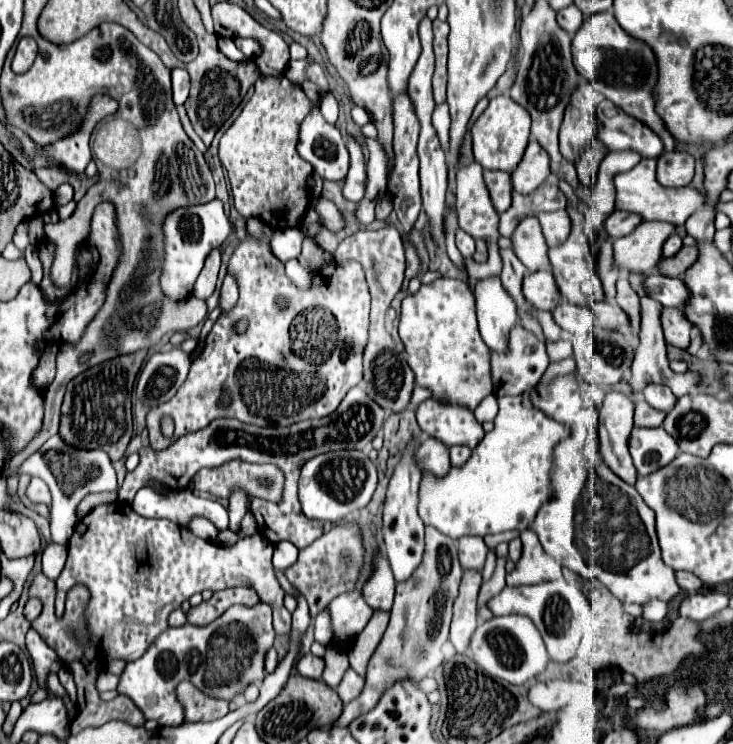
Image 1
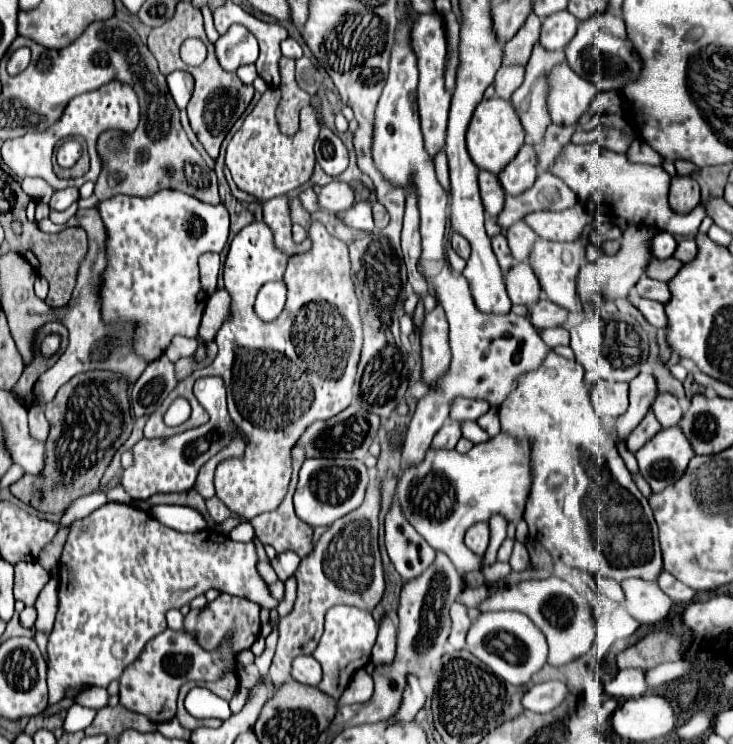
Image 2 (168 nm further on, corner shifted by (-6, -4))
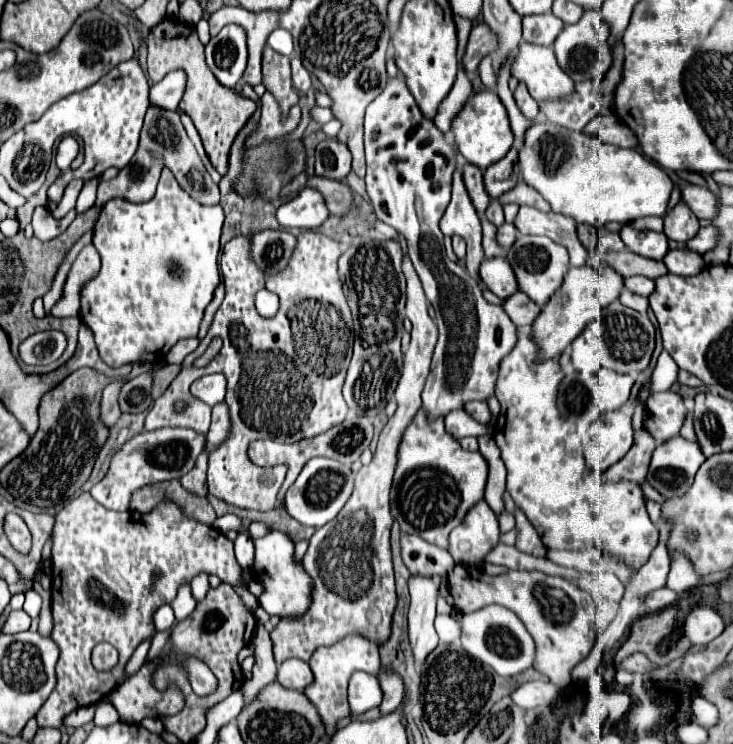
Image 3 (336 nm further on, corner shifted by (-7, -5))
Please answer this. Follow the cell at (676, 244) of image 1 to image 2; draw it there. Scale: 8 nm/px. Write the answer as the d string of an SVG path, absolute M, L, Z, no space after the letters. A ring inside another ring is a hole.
M659 231L653 241L651 241L651 251L653 251L653 257L659 257L659 259L667 259L675 253L677 249L677 241L671 233L665 233L665 231Z

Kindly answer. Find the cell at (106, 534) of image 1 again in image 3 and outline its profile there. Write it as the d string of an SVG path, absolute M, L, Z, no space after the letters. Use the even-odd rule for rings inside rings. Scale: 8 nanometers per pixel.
M84 492L72 502L68 502L56 514L56 524L50 538L52 538L52 620L54 620L50 638L58 644L60 658L56 664L58 674L56 690L50 694L50 698L36 714L36 722L40 728L44 726L62 728L62 722L70 712L82 706L92 706L114 690L114 686L124 678L126 674L124 668L130 656L134 654L136 646L144 638L154 634L152 614L156 612L156 608L168 604L176 596L176 586L180 586L180 582L188 582L200 572L208 574L214 572L222 582L228 582L232 586L234 584L244 586L232 542L214 526L208 526L196 518L186 516L182 508L172 500L158 502L148 514L132 510L112 512L104 508L100 502L96 502L88 492ZM100 642L110 642L120 652L120 662L116 664L116 668L108 672L94 670L90 662L90 652Z

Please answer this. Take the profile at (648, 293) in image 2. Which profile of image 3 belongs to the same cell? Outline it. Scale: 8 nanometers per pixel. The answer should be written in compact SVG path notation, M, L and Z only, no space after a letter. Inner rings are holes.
M630 276L630 278L624 278L624 286L634 292L634 294L640 294L640 296L650 296L652 290L654 290L654 282L646 276Z

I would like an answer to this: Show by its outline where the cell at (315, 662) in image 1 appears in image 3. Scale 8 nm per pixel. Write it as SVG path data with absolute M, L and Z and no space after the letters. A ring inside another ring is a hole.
M290 658L286 662L282 662L278 666L278 676L276 676L276 682L284 688L290 688L290 690L304 690L304 686L308 686L312 682L312 672L310 672L310 666L304 662L304 660L296 660L296 658Z

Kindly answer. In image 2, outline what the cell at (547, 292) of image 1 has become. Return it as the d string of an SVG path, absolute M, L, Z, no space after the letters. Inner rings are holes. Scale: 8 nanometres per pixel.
M517 263L515 267L511 267L511 271L505 277L505 285L513 305L529 307L535 301L539 301L543 293L537 273L527 263Z

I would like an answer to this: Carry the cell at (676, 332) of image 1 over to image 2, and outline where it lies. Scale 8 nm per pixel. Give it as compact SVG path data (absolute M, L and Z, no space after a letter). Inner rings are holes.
M629 295L629 299L653 327L657 327L657 329L669 327L669 321L667 321L667 315L665 315L665 309L663 309L661 303L651 301L651 299L643 299L639 295Z

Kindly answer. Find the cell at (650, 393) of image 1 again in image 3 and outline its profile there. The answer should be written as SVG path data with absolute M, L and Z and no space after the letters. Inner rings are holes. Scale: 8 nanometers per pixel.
M674 390L652 392L644 400L644 428L650 432L656 444L678 436L686 414L688 410L684 406L684 398Z

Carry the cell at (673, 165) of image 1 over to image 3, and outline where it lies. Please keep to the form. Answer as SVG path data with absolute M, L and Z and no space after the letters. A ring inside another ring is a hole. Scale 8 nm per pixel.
M678 202L678 206L664 216L664 234L668 240L686 244L696 236L698 228L698 218L692 218L692 212L688 212L684 202Z

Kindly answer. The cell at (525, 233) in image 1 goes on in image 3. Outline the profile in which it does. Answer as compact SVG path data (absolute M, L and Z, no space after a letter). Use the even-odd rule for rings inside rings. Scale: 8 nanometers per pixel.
M502 224L496 232L496 242L502 246L502 248L508 248L512 246L512 242L516 240L516 228L512 224Z

